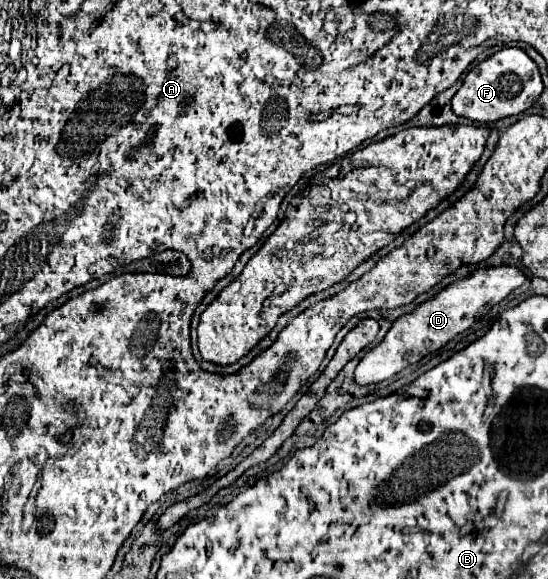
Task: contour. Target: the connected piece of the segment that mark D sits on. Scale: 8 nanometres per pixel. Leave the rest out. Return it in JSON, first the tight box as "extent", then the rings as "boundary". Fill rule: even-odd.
{"extent":[355,265,527,385],"boundary":[[[497,265],[487,269],[475,269],[471,275],[457,279],[455,283],[447,285],[439,293],[435,293],[431,299],[417,305],[415,311],[401,315],[391,329],[387,331],[385,339],[371,349],[361,363],[355,369],[355,381],[359,385],[371,385],[385,381],[399,373],[409,363],[417,363],[423,359],[427,349],[439,349],[445,343],[449,343],[455,335],[463,333],[465,329],[473,327],[473,323],[487,315],[487,311],[503,301],[513,289],[521,287],[525,283],[527,275],[513,265]]]}

